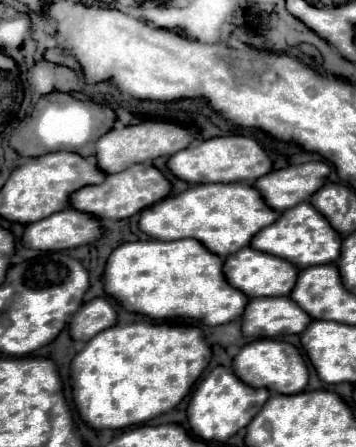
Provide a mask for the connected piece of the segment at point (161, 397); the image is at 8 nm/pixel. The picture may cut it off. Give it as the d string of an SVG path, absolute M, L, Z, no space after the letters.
M135 321L129 325L115 325L99 335L95 335L83 351L71 361L71 391L73 403L81 419L91 429L123 429L131 425L145 423L161 413L171 411L189 393L193 383L199 379L203 369L211 361L211 349L205 343L203 333L195 325L169 325L169 323L149 323Z

